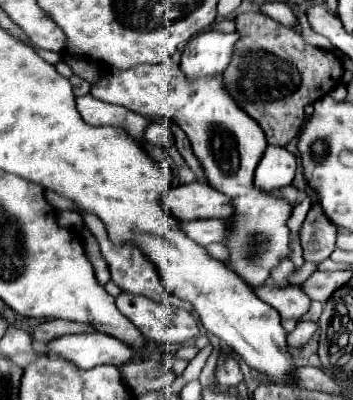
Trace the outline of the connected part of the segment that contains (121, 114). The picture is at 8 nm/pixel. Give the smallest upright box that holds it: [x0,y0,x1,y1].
[77,95,147,139]

